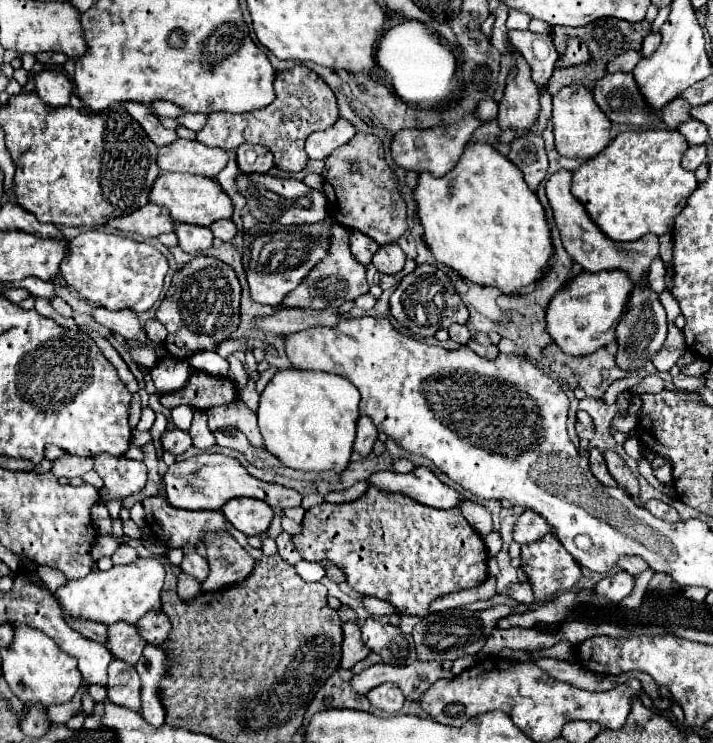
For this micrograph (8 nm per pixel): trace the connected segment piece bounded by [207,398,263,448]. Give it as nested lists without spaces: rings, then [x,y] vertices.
[[[241,398],[233,400],[233,404],[225,404],[219,408],[213,408],[207,412],[209,416],[209,428],[211,430],[223,430],[223,428],[237,428],[247,436],[247,440],[253,446],[263,448],[263,438],[257,428],[257,416],[253,410],[245,406]]]

